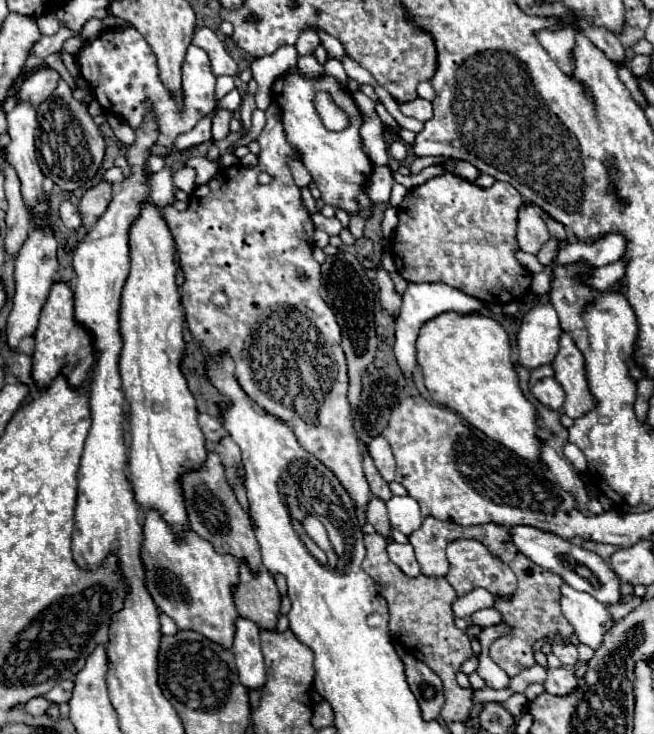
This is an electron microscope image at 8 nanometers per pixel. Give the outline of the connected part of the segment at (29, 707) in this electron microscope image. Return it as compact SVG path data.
M36 696L36 698L32 698L32 700L28 700L28 702L24 704L26 712L30 712L30 714L34 714L34 716L44 714L44 712L48 710L48 706L50 706L50 702L48 702L46 698L42 698L42 696Z

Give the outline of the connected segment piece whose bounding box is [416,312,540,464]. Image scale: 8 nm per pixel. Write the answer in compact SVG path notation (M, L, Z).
M446 312L428 320L416 342L424 384L434 402L458 412L474 428L500 442L514 454L540 464L540 436L536 406L526 400L512 364L506 330L490 316Z

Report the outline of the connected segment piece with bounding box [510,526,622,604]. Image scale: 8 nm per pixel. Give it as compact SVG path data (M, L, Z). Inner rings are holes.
M516 526L510 532L512 532L512 540L520 548L520 552L526 554L530 560L534 560L538 566L560 574L566 580L566 584L570 584L576 590L592 594L602 604L620 604L620 600L622 600L620 578L608 566L608 562L604 562L594 552L588 552L560 536L552 536L550 532L536 532L536 528L528 528L528 526Z

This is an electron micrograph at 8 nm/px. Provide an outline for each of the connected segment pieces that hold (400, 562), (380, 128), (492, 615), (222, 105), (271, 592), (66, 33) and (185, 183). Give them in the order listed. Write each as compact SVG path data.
M390 542L388 544L388 554L392 558L392 562L410 578L420 576L420 566L418 560L414 556L414 548L410 544L398 544L398 542Z
M354 92L352 96L354 96L354 100L364 116L364 124L360 130L362 140L364 140L364 152L368 154L368 158L372 160L374 166L388 164L388 144L384 140L386 126L376 112L376 104L362 92Z
M484 608L484 610L478 610L478 612L474 612L474 614L470 616L470 624L480 626L480 628L494 626L498 620L500 620L500 614L498 614L494 608Z
M234 88L230 94L226 94L226 96L216 104L216 110L230 110L230 112L234 112L234 110L238 110L240 100L242 100L242 96L240 96L240 92Z
M246 562L240 564L240 584L234 588L236 606L242 618L252 620L262 630L276 630L280 594L270 572L250 574Z
M62 26L62 28L60 28L56 34L52 34L52 36L42 36L42 38L34 44L34 54L28 56L28 68L24 68L24 72L30 72L30 70L34 70L36 66L42 66L42 64L44 64L44 58L46 58L48 54L60 52L62 46L64 46L64 42L66 42L68 38L72 38L72 36L80 38L80 32L74 32L74 30L66 28L66 26Z
M182 166L182 168L178 168L178 170L174 172L174 176L172 176L174 188L184 190L186 194L192 194L192 190L196 188L196 184L194 184L194 176L196 176L196 172L194 172L190 166Z

